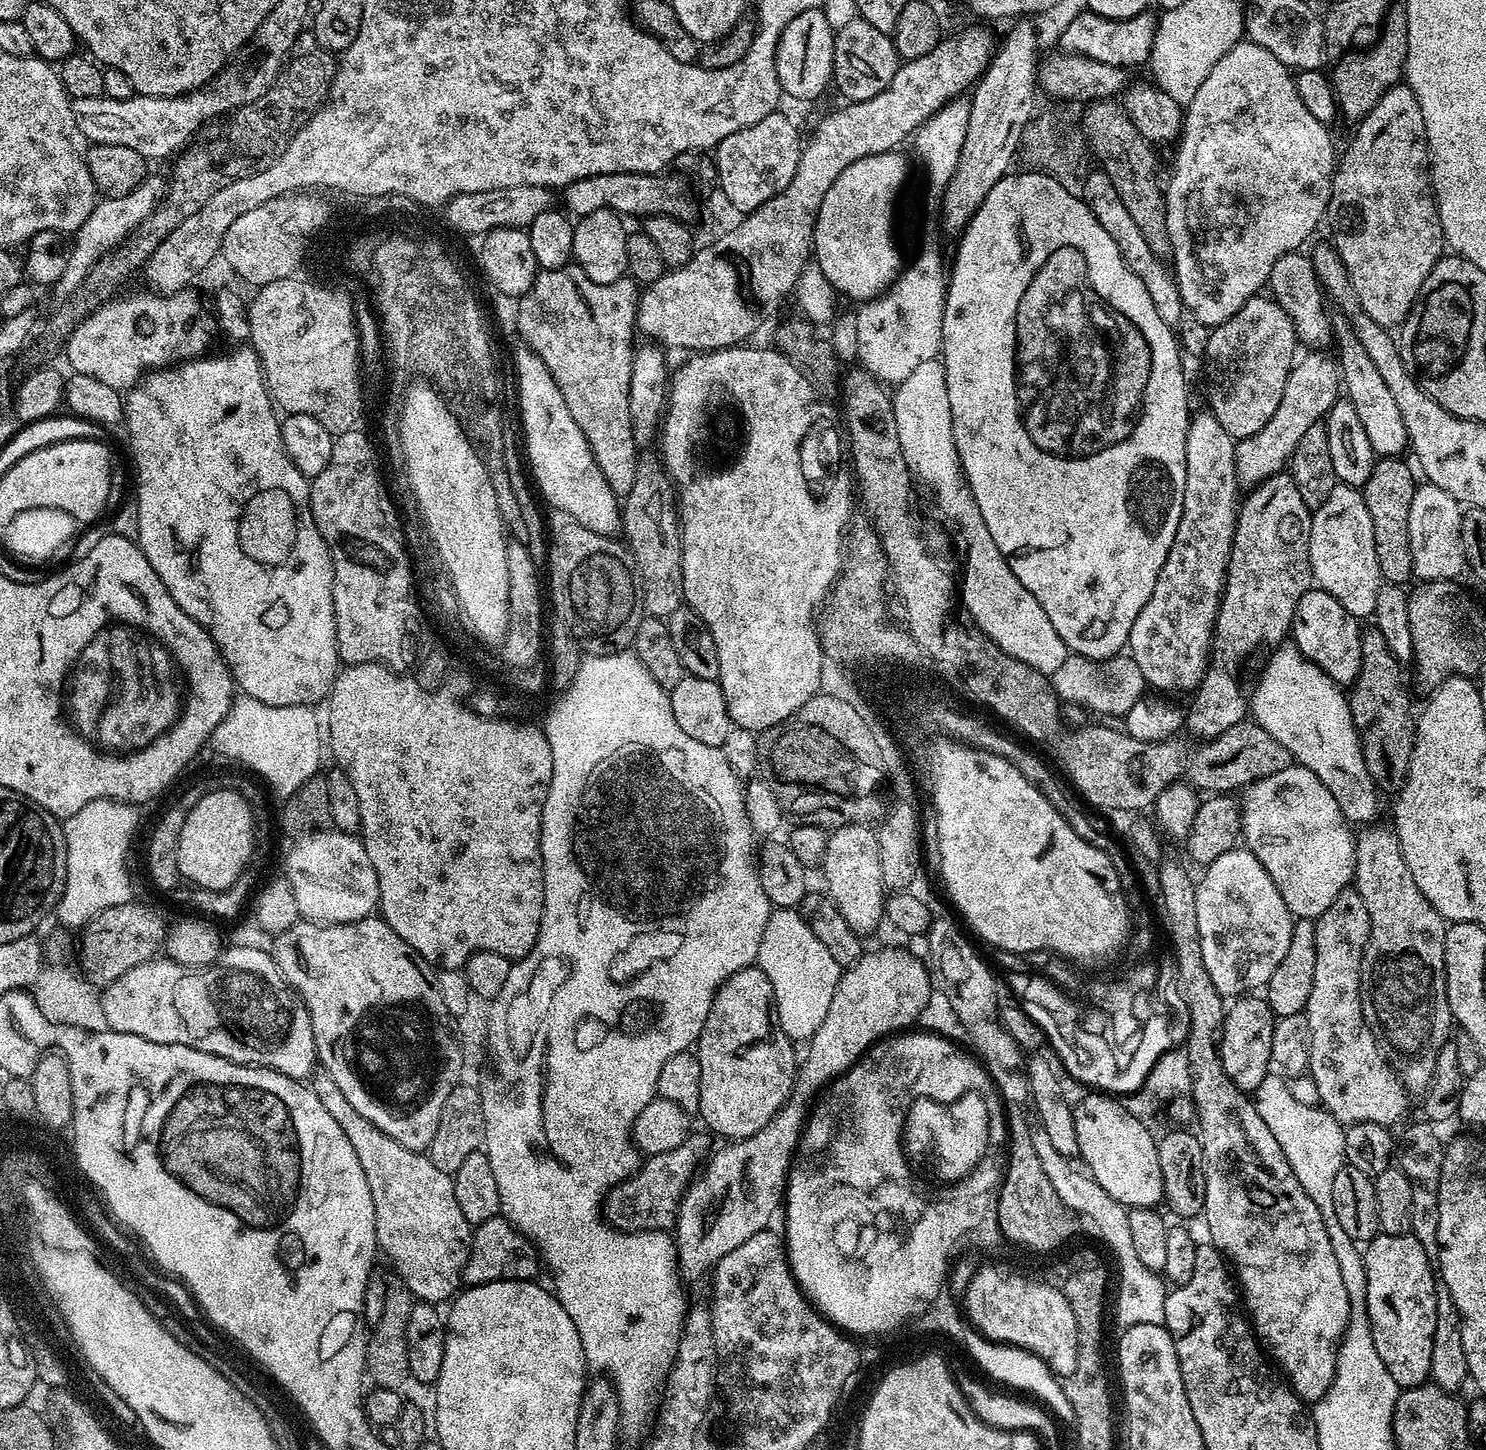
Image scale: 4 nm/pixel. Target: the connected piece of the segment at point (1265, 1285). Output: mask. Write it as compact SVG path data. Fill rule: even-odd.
M1176 860L1161 863L1159 871L1161 896L1158 899L1158 920L1160 924L1164 923L1164 932L1172 943L1172 952L1176 955L1174 984L1189 1011L1186 1047L1192 1075L1190 1099L1195 1123L1200 1123L1198 1135L1204 1155L1206 1202L1202 1221L1208 1227L1207 1239L1234 1269L1243 1307L1259 1343L1273 1361L1276 1359L1280 1363L1279 1371L1286 1377L1292 1391L1305 1402L1315 1402L1330 1390L1336 1373L1340 1337L1348 1325L1350 1298L1342 1283L1342 1270L1338 1270L1338 1258L1334 1258L1334 1246L1330 1246L1326 1222L1322 1222L1318 1206L1310 1202L1310 1194L1302 1190L1302 1182L1294 1178L1294 1170L1290 1170L1290 1162L1286 1162L1282 1146L1278 1146L1278 1138L1274 1138L1274 1134L1270 1134L1270 1126L1262 1122L1262 1114L1258 1114L1253 1097L1234 1086L1234 1082L1230 1082L1224 1073L1220 1061L1220 1039L1226 1000L1218 994L1218 990L1214 990L1210 974L1206 974L1206 964L1202 962L1202 946L1198 938L1197 881L1191 880L1187 870Z

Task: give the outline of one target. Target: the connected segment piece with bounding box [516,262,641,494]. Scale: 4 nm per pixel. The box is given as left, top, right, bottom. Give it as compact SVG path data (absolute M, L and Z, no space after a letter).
M569 262L562 268L537 271L535 282L525 296L519 297L517 304L520 305L516 308L516 328L524 339L521 341L546 362L574 422L578 422L582 434L586 434L606 482L617 494L627 494L630 486L634 486L638 459L638 447L631 429L630 376L634 355L632 339L638 336L636 311L640 293L641 289L631 278L609 284L590 282L575 262Z

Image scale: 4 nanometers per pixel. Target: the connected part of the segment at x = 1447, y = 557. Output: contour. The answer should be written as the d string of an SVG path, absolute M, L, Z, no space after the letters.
M1424 482L1410 502L1410 554L1412 555L1412 575L1417 581L1456 580L1459 572L1465 571L1464 547L1460 530L1464 513L1462 505L1446 490Z

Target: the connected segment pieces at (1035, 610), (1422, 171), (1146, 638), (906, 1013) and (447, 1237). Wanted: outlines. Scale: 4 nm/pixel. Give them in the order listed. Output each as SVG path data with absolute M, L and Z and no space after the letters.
M934 358L922 362L904 379L892 394L892 413L894 426L898 426L898 442L902 446L902 454L906 458L906 466L912 469L913 477L928 487L932 500L936 503L936 512L944 519L946 527L952 531L952 540L956 543L956 552L960 555L960 580L958 576L958 600L963 611L976 625L991 638L996 645L1010 658L1024 662L1034 670L1051 674L1066 662L1070 655L1066 642L1058 638L1058 630L1046 618L1046 610L1038 603L1038 598L1014 578L1014 570L1006 562L1006 558L994 546L994 538L990 538L990 530L986 530L986 522L982 522L982 514L974 502L974 494L960 471L958 450L954 446L954 430L952 429L952 415L950 414L950 398L946 387L945 366L941 359Z
M1404 82L1395 84L1390 90L1386 90L1386 94L1382 94L1382 98L1378 98L1374 110L1370 110L1370 114L1366 114L1366 118L1355 125L1353 132L1356 133L1353 134L1352 141L1348 144L1348 149L1345 150L1344 154L1342 152L1335 166L1326 224L1332 227L1330 240L1346 266L1348 277L1356 291L1356 300L1360 303L1360 311L1365 312L1370 319L1378 322L1384 328L1392 330L1403 324L1404 319L1408 317L1414 302L1418 298L1418 294L1422 290L1422 282L1426 282L1430 270L1434 270L1434 266L1446 252L1444 231L1442 230L1442 222L1436 205L1436 195L1432 193L1432 177L1428 167L1426 122L1422 122L1422 106L1418 106L1418 98L1414 98L1414 90L1410 90L1407 83Z
M1203 410L1191 417L1188 421L1188 433L1186 434L1186 490L1182 498L1182 518L1178 522L1178 534L1174 534L1174 546L1170 546L1170 554L1166 554L1166 562L1162 562L1162 570L1158 574L1158 582L1154 582L1154 594L1150 594L1150 602L1142 606L1138 618L1134 618L1134 626L1130 626L1130 638L1126 645L1127 655L1142 670L1142 678L1149 689L1159 690L1164 694L1170 692L1191 693L1200 684L1200 679L1204 676L1204 670L1210 660L1210 649L1212 646L1212 634L1216 627L1216 612L1220 609L1220 594L1224 590L1224 575L1228 573L1228 559L1232 553L1232 539L1236 529L1236 513L1238 511L1238 501L1242 496L1242 487L1235 472L1235 448L1237 441L1232 439L1226 430L1218 423L1218 418L1214 418L1211 410Z
M880 948L877 952L865 951L852 968L841 971L834 998L830 998L830 1006L826 1010L826 1018L822 1018L822 1026L818 1026L812 1039L807 1041L808 1053L805 1056L803 1053L799 1061L796 1085L792 1087L790 1099L781 1106L778 1114L774 1114L769 1124L758 1130L758 1134L748 1136L744 1140L725 1143L725 1148L720 1148L717 1152L715 1149L707 1157L703 1167L693 1175L684 1197L680 1199L680 1209L676 1211L674 1239L680 1271L687 1279L688 1276L692 1280L698 1279L699 1276L707 1277L718 1261L730 1254L730 1250L742 1246L746 1238L754 1238L754 1234L765 1231L771 1225L768 1223L771 1222L776 1207L779 1209L785 1199L788 1171L810 1111L812 1092L819 1093L837 1076L843 1076L873 1044L901 1030L911 1029L919 1021L934 989L929 965L921 957L920 960L914 953L906 952L902 948Z
M313 1071L310 1087L326 1114L342 1126L342 1134L358 1154L366 1186L370 1186L370 1198L374 1198L376 1242L379 1251L388 1255L396 1271L393 1273L417 1301L437 1306L443 1305L443 1300L451 1301L462 1288L474 1231L458 1206L458 1198L454 1198L452 1176L438 1170L427 1154L406 1150L406 1146L378 1130L374 1122L366 1122L328 1072Z

